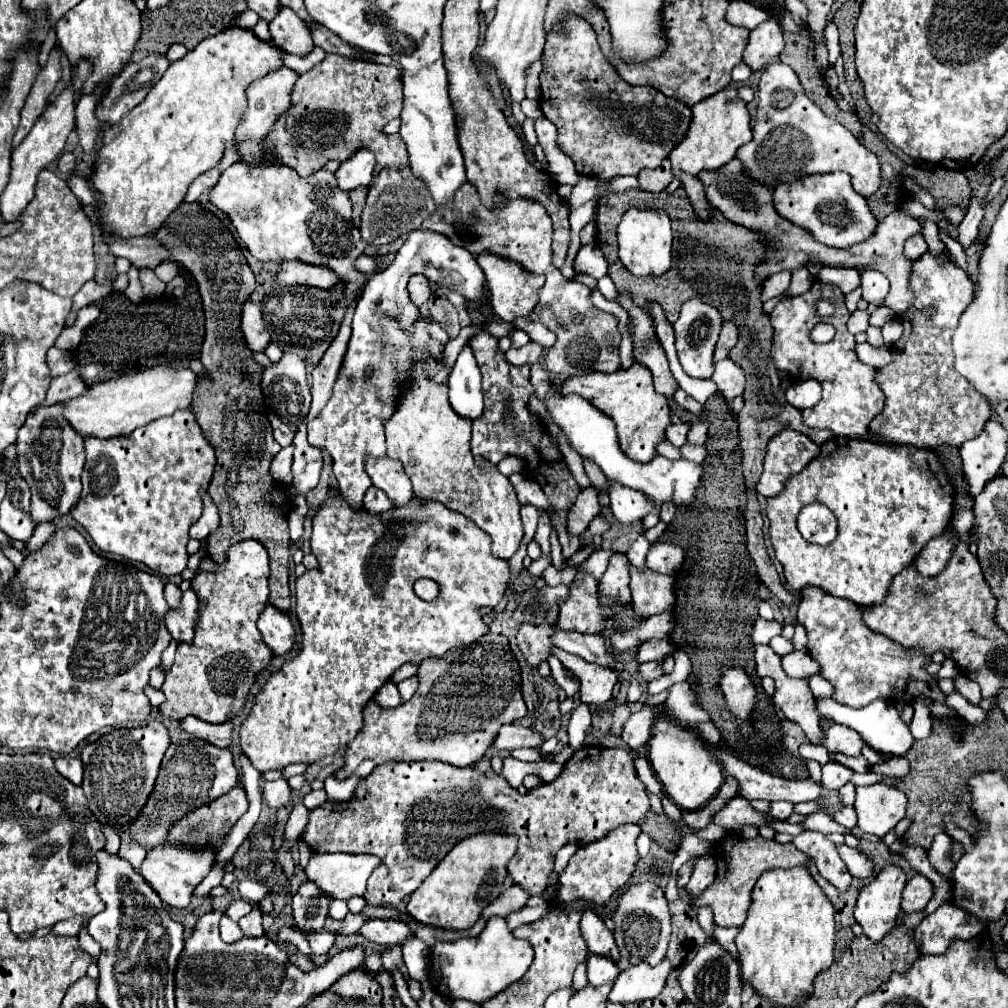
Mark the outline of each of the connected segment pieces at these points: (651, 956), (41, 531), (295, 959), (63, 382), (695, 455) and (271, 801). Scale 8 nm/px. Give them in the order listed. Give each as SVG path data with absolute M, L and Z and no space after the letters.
M652 883L630 885L628 891L620 897L618 907L614 909L612 921L616 925L616 945L622 953L622 959L628 965L636 965L646 961L648 965L658 965L666 957L668 941L670 941L670 913L668 903L660 887Z
M40 525L40 527L36 527L36 529L34 529L34 533L32 533L32 537L26 541L24 555L30 555L30 553L38 551L54 531L56 531L56 527L54 527L54 525Z
M296 953L296 955L292 955L292 957L290 957L290 963L292 963L292 965L296 965L298 969L302 969L302 971L310 971L310 969L318 967L318 963L316 963L314 955L306 957L306 955L300 955L300 953Z
M74 369L68 375L62 375L62 377L54 377L52 379L50 389L48 389L48 395L46 395L46 399L42 401L40 406L50 406L52 403L56 403L56 401L78 397L86 389L88 389L88 385L82 381L82 377L78 375L78 371Z
M684 443L684 447L682 447L682 457L688 459L688 461L694 461L694 463L702 463L704 457L706 457L706 447L704 447L704 445Z
M284 777L268 781L262 789L262 795L272 811L278 811L280 807L288 807L292 803L292 789L288 787L288 781Z

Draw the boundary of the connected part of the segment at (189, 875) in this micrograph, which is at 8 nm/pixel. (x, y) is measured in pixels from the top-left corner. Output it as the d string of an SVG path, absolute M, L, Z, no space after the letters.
M210 837L208 845L204 851L196 851L192 847L182 847L182 845L164 845L148 851L146 859L138 867L138 873L144 877L144 881L158 893L162 903L184 909L188 907L192 899L194 887L208 875L210 867L214 865L214 851L218 849L218 837Z

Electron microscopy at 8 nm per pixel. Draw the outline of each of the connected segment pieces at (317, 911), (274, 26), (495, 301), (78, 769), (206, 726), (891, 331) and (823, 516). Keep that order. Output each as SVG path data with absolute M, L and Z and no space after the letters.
M308 881L298 889L298 893L292 897L292 917L294 925L304 937L318 933L324 927L328 905L330 901L326 901L326 897L322 897L322 893L318 893L318 889L314 889L314 885Z
M286 7L280 9L278 17L270 21L270 33L272 33L274 45L284 53L304 57L314 49L310 29L292 9L286 9Z
M480 253L476 261L486 275L486 283L490 287L490 303L492 303L494 313L502 321L514 321L516 317L528 317L538 303L538 293L544 285L544 277L542 275L538 277L538 275L522 269L522 265L518 265L516 261L498 257L494 253Z
M58 757L54 761L58 773L62 777L66 777L68 781L72 781L74 785L80 785L82 783L82 775L84 775L84 769L82 769L82 761L78 757Z
M184 717L180 721L182 729L190 735L194 735L196 739L204 739L216 747L230 747L234 743L234 735L232 735L232 723L226 721L222 725L212 725L206 721L200 721L196 717Z
M894 317L890 322L886 323L882 328L882 336L887 344L893 345L902 336L903 325L898 321L897 317Z
M810 503L798 513L798 529L802 537L818 545L828 545L836 537L836 517L822 503Z

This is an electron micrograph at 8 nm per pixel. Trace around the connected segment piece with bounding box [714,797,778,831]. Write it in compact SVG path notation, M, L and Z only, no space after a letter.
M734 797L730 799L722 811L716 813L714 817L714 823L722 825L726 831L734 831L734 829L740 829L744 825L756 825L756 827L762 827L762 825L768 825L772 821L778 821L776 817L772 817L770 813L762 813L762 811L756 811L748 799L744 797Z

